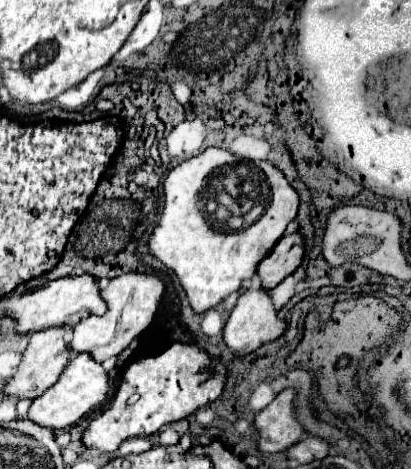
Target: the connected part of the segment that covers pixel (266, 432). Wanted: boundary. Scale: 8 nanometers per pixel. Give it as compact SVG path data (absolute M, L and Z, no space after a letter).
M288 387L254 417L254 427L260 433L258 449L262 453L286 451L306 435L304 425L298 421L294 401L296 389Z

